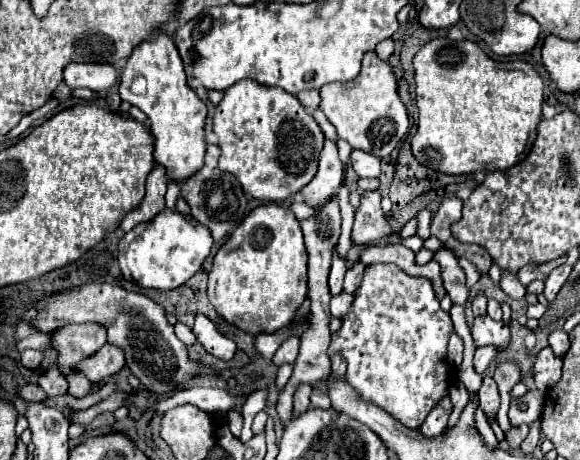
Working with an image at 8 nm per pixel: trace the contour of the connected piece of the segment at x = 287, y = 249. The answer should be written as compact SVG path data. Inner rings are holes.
M278 204L256 206L216 252L212 270L208 272L208 298L216 312L240 330L250 334L276 332L294 320L296 310L306 300L306 258L308 256L304 254L300 222L296 220L294 212Z

